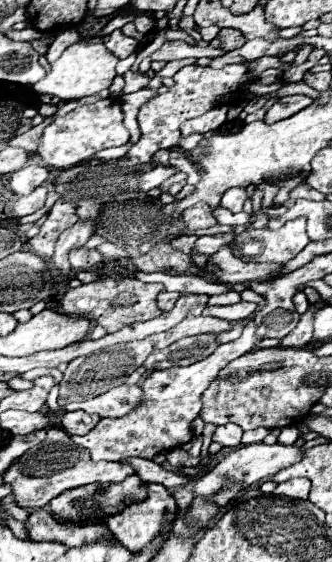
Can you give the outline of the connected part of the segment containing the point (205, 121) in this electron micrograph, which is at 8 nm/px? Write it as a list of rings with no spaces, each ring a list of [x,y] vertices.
[[[216,106],[212,110],[208,110],[206,114],[198,116],[198,118],[192,118],[192,120],[186,120],[182,126],[180,126],[180,132],[182,138],[186,138],[188,134],[192,132],[198,132],[198,134],[208,134],[208,132],[214,132],[218,130],[227,120],[228,106]]]

